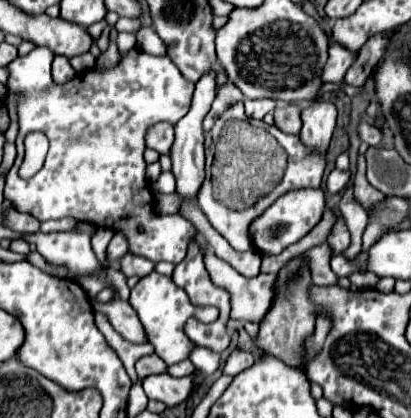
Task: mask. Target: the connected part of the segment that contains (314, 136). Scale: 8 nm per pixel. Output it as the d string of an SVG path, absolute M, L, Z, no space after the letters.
M313 102L303 108L303 128L301 128L301 142L315 152L327 152L329 140L335 128L337 110L331 102Z

